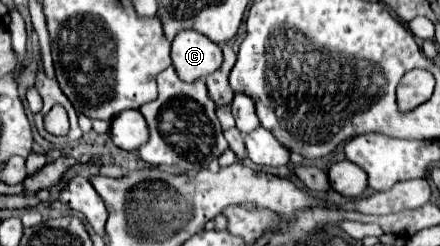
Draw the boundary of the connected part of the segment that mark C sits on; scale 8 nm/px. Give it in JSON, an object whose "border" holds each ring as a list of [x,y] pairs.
{"border":[[[183,29],[171,43],[171,59],[183,81],[195,81],[217,71],[223,61],[219,45],[195,29]]]}

